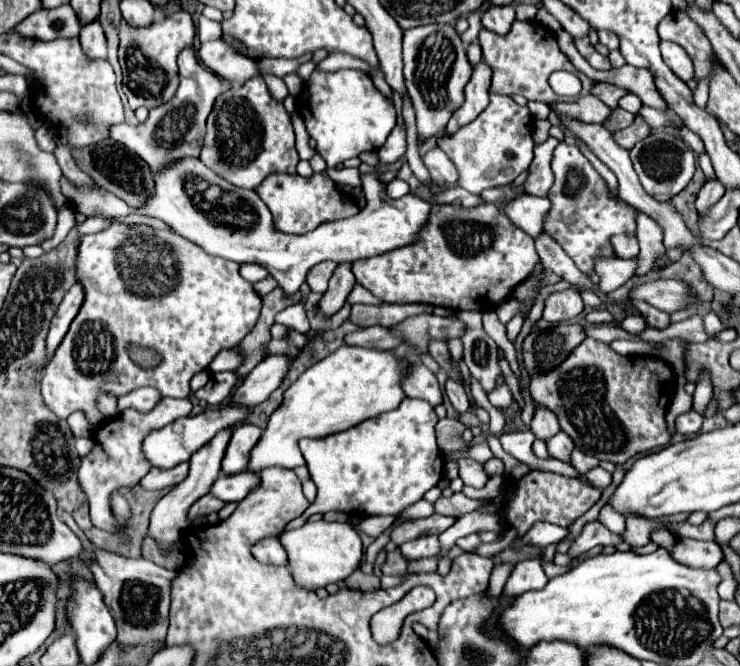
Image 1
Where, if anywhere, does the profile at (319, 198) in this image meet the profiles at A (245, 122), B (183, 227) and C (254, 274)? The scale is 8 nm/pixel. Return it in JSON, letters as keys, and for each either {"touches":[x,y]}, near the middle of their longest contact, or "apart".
{"A":{"touches":[275,172]},"B":{"touches":[297,234]},"C":"apart"}

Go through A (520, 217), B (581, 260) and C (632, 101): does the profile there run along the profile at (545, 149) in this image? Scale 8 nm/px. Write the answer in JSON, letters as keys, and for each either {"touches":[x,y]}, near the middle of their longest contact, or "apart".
{"A":{"touches":[535,195]},"B":{"touches":[551,168]},"C":"apart"}

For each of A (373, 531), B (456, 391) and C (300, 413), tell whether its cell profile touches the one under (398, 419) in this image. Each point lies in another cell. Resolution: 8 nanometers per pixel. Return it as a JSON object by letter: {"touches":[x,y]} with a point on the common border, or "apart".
{"A":{"touches":[379,515]},"B":"apart","C":{"touches":[342,430]}}

